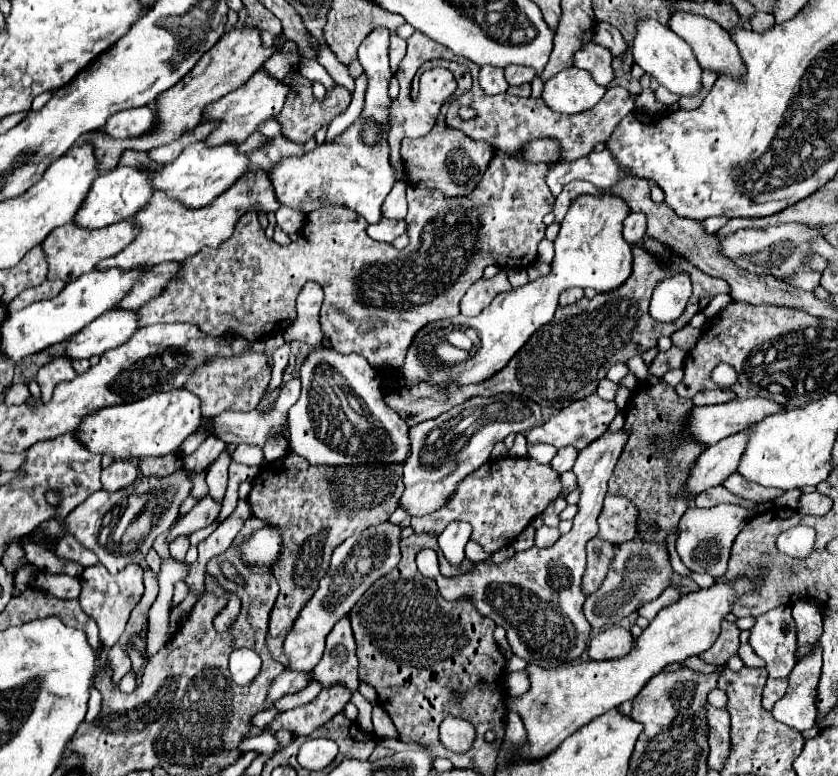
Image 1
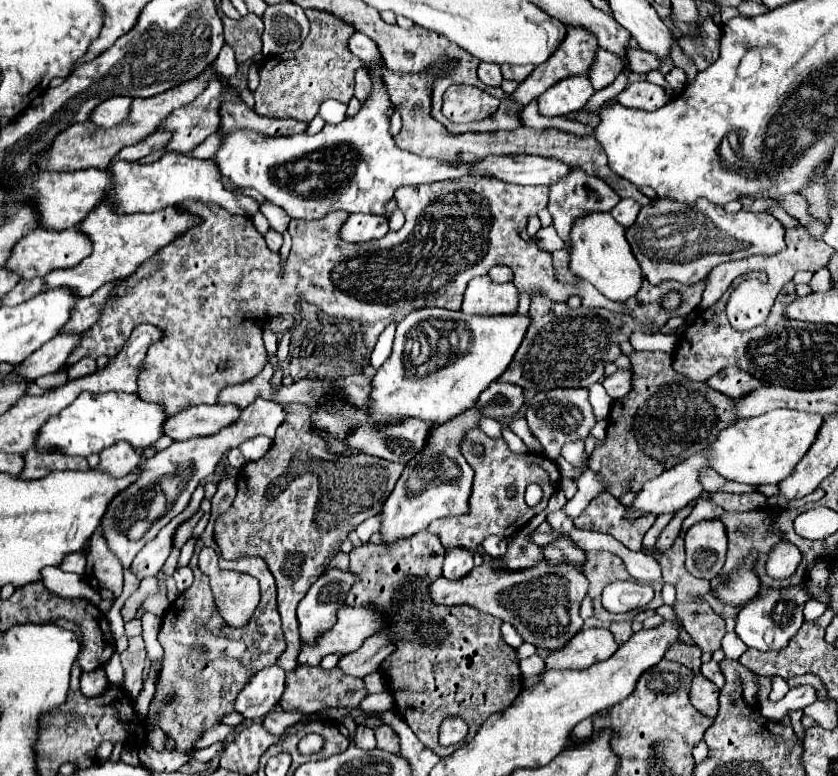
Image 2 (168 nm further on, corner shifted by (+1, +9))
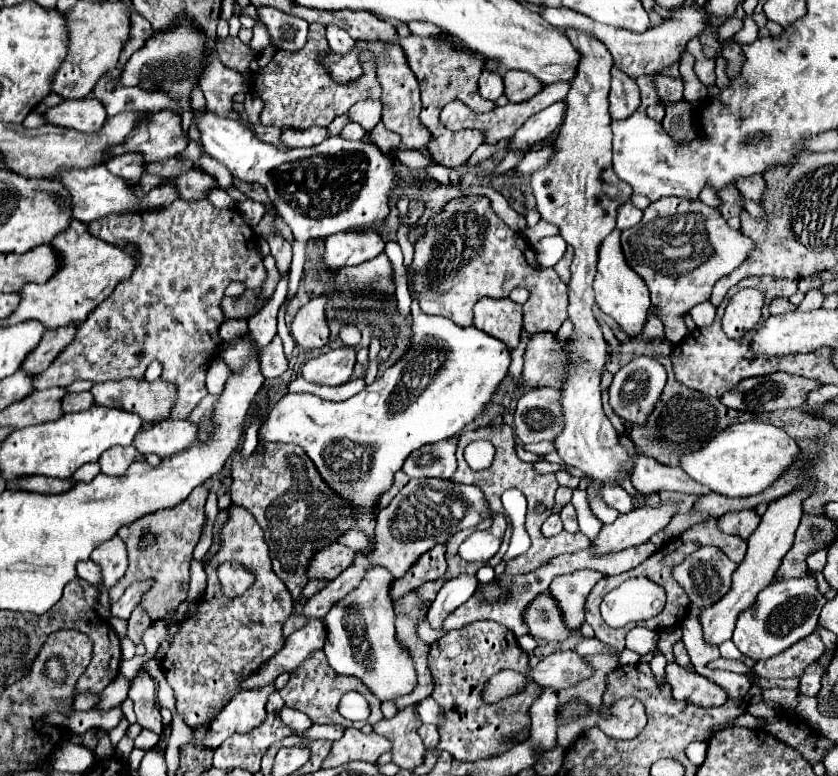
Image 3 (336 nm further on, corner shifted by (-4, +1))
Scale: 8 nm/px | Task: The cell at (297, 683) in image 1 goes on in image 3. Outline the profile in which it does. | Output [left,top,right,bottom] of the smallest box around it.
[201,684,275,750]

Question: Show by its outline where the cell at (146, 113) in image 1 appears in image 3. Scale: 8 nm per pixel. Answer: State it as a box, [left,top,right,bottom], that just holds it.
[43,96,107,132]

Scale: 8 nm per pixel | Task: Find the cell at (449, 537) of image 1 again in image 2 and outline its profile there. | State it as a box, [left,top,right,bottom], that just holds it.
[442,548,474,578]

